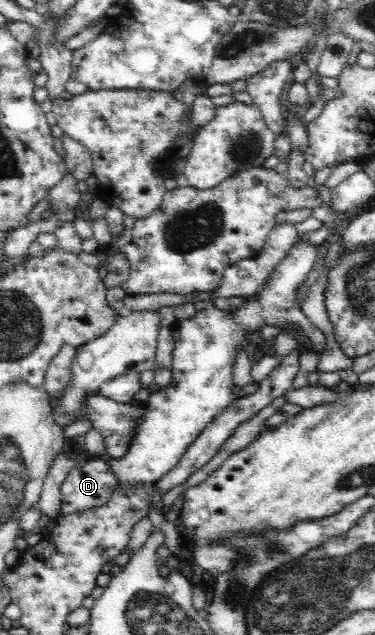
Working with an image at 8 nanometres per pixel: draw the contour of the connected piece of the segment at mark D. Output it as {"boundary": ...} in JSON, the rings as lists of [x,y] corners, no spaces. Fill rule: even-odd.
{"boundary":[[[96,457],[73,468],[62,483],[59,518],[105,506],[118,484],[108,465]]]}

